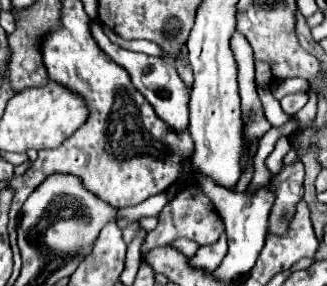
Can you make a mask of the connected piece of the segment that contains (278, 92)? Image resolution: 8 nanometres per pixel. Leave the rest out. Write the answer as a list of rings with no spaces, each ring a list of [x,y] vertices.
[[[287,78],[287,80],[279,82],[279,84],[275,84],[271,88],[271,92],[273,92],[273,96],[277,100],[281,100],[287,94],[295,94],[295,92],[301,92],[301,90],[307,90],[307,88],[309,88],[309,82],[305,82],[303,78]]]

